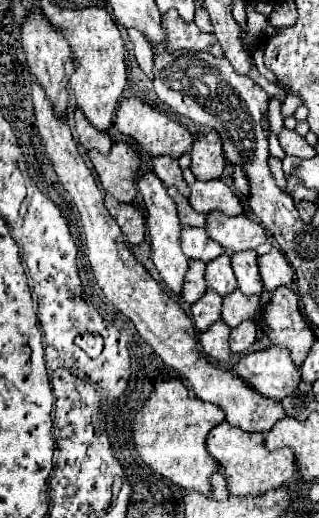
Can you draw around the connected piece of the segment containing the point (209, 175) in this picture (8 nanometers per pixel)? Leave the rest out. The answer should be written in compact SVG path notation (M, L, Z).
M210 131L198 137L192 145L192 173L200 181L208 181L220 177L224 171L224 149L220 145L220 137L216 131Z

